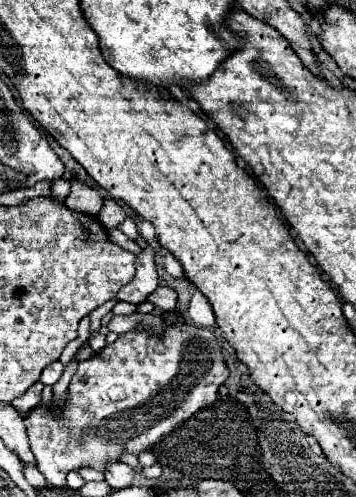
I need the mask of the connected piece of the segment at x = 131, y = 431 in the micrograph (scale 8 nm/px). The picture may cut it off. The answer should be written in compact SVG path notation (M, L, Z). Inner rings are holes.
M137 324L137 330L121 334L113 344L107 344L101 352L79 364L69 386L71 398L65 406L53 406L51 400L49 406L39 406L31 412L29 418L25 418L37 468L47 480L65 480L67 472L79 470L83 466L105 472L107 464L119 462L119 454L123 450L141 454L159 442L165 436L163 432L175 430L197 410L205 408L207 404L211 406L217 400L217 390L227 380L227 376L229 368L223 360L217 338L209 328L195 324L167 324L163 336L157 336L147 332L143 324ZM157 416L163 416L161 428L155 420Z

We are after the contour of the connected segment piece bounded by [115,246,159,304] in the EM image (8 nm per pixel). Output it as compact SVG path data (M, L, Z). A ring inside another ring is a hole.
M145 246L135 260L135 276L131 280L131 284L125 284L115 300L119 302L129 302L129 304L141 304L149 298L151 292L155 292L155 288L159 286L159 278L157 278L157 268L155 268L155 260L153 260L155 252L151 246Z

